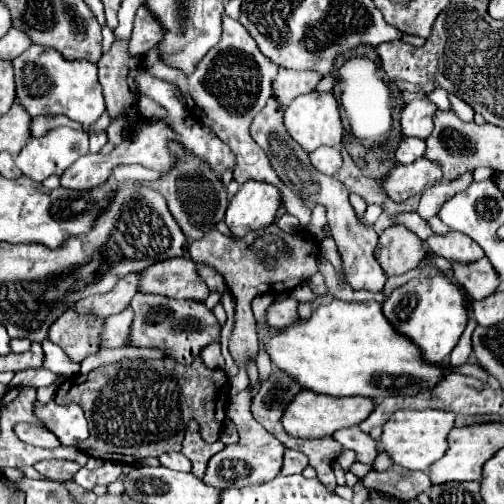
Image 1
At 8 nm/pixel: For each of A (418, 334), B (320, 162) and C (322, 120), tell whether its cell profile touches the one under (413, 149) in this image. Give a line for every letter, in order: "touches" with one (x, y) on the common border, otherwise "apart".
A: apart
B: apart
C: apart

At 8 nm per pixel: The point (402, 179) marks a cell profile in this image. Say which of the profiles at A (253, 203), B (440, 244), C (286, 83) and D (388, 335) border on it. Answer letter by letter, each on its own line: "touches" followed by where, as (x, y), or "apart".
A: apart
B: apart
C: apart
D: apart

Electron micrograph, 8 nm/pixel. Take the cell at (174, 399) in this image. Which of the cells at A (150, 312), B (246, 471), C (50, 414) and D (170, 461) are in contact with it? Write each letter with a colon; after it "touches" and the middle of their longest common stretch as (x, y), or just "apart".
A: touches (179, 362)
B: touches (225, 408)
C: touches (84, 416)
D: touches (169, 451)

